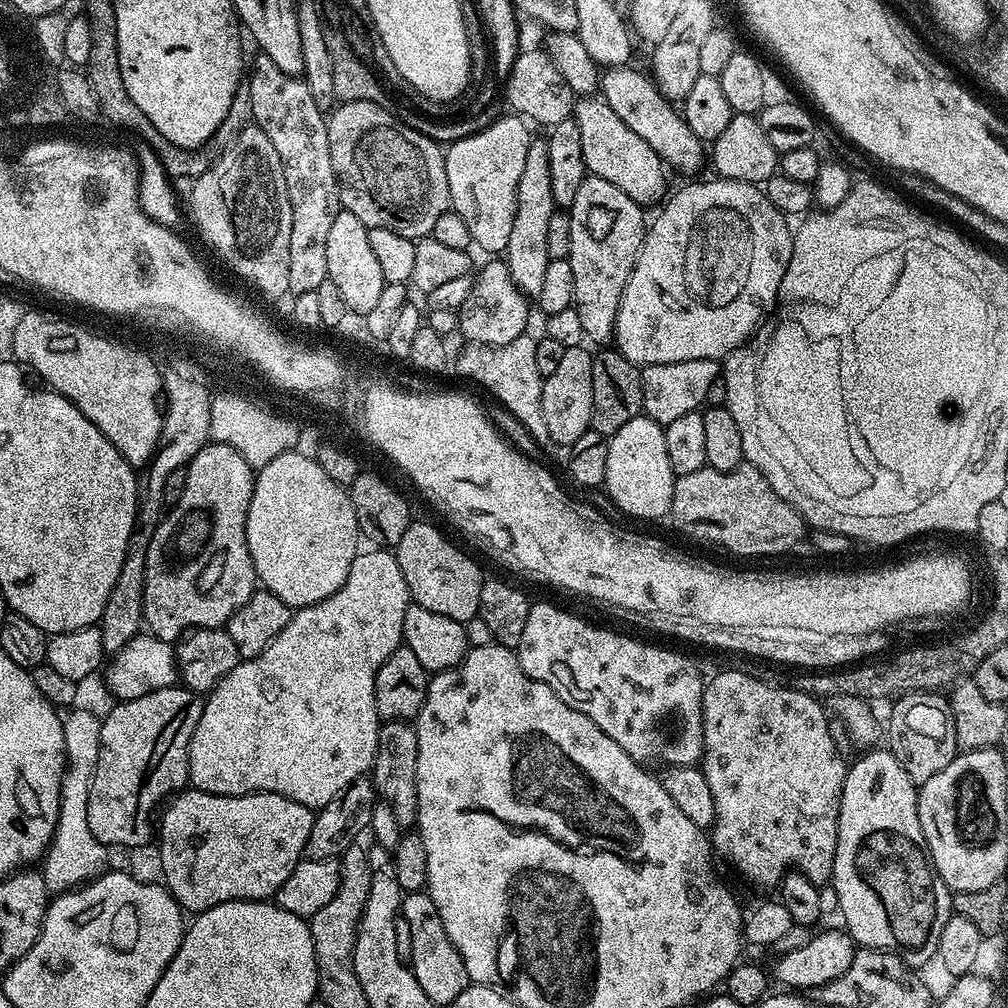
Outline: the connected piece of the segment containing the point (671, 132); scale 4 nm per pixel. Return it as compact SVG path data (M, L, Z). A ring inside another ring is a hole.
M632 67L604 68L599 95L608 103L610 110L614 110L614 114L618 114L618 118L622 118L622 122L626 122L626 126L630 126L630 130L634 130L634 134L638 134L638 138L642 138L642 142L646 142L646 146L650 146L650 150L654 150L654 154L658 154L658 158L671 171L673 168L676 172L685 172L688 178L695 177L695 172L706 164L705 141L700 140L698 134L690 130L690 126L686 126L683 115L677 109L676 112L672 109L675 107L657 91L655 83L645 73L644 77Z

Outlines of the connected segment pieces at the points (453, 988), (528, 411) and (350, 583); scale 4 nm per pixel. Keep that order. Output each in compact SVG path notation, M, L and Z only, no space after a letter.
M427 891L409 892L402 905L402 920L408 923L408 940L406 936L406 952L412 955L410 967L418 986L438 1006L450 1006L462 990L469 986L466 966L446 934L446 926L442 926L442 914L438 914L438 906L429 898Z
M525 334L514 338L514 342L505 344L474 344L469 343L468 348L460 352L460 357L455 357L454 368L460 376L465 376L468 380L473 380L476 384L481 384L530 435L536 440L542 442L548 440L548 431L546 430L546 418L542 418L542 386L544 377L538 374L538 365L534 359L534 350L536 349L537 337L532 334Z
M372 550L376 552L357 551L354 562L350 566L350 574L346 582L337 592L330 594L317 604L311 604L305 608L295 609L282 634L249 660L241 660L212 687L212 691L207 693L202 718L198 718L198 726L194 730L191 742L188 743L188 779L191 787L197 788L199 792L209 792L215 796L245 796L251 792L273 792L282 794L294 802L302 802L302 806L313 810L319 810L338 794L338 790L346 790L354 778L371 773L372 763L375 761L375 752L378 750L378 736L382 723L379 714L376 713L376 703L374 702L374 682L382 662L394 654L394 650L401 647L404 639L404 619L406 610L410 603L406 578L402 578L402 570L396 561L395 551L392 550Z

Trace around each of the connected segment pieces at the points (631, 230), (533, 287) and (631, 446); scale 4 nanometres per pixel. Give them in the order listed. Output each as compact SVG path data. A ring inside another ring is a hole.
M591 174L585 176L571 208L567 209L570 218L570 254L567 260L570 270L574 270L574 307L585 337L600 344L596 346L607 345L616 331L618 302L622 290L626 290L630 270L634 270L638 250L644 241L644 212L645 209L626 198L618 186Z
M533 139L527 148L525 169L518 180L516 191L516 210L510 241L504 253L504 261L510 270L515 284L526 296L539 297L543 285L543 275L549 265L547 249L547 223L556 211L553 194L550 192L549 150L545 139Z
M641 414L630 418L630 422L626 422L622 430L607 437L607 441L603 491L608 491L609 498L628 516L637 516L640 520L667 517L672 510L676 475L672 472L670 457L666 454L664 425Z

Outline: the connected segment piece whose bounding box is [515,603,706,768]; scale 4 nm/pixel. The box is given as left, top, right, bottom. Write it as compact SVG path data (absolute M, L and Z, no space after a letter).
M536 603L529 607L522 642L515 653L531 680L550 686L566 706L586 714L586 718L614 738L630 758L645 766L664 764L668 768L687 768L703 757L702 698L706 680L703 675L700 677L700 668L690 657L656 644L643 644L632 636L623 636L596 624L587 624L582 617L563 612L552 604Z

